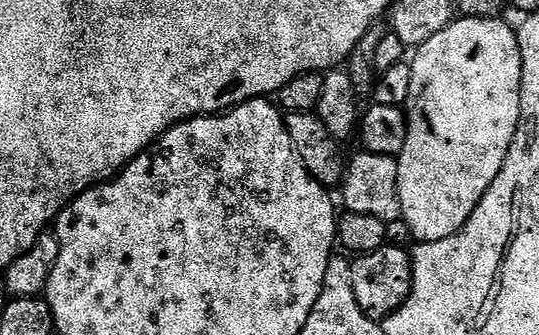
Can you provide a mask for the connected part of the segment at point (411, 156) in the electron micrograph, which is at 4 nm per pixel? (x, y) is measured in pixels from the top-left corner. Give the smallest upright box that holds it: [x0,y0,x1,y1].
[397,16,522,242]

